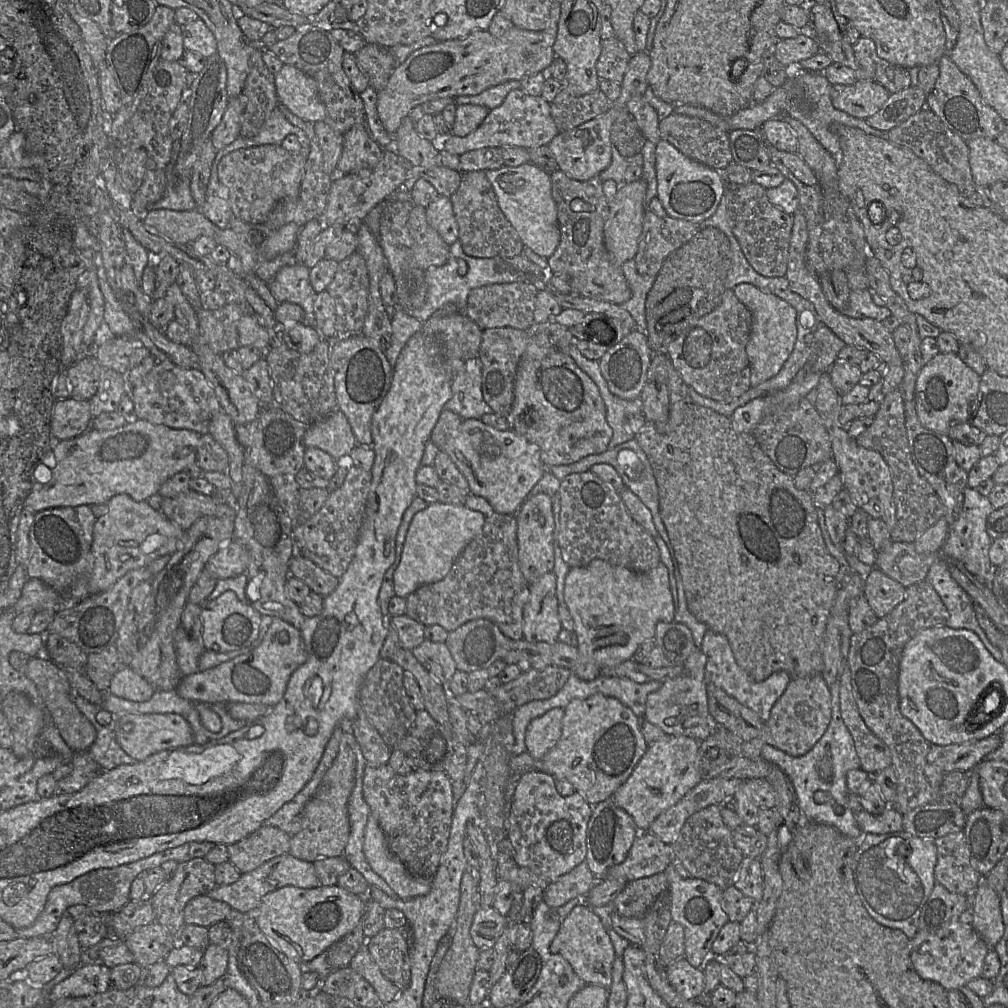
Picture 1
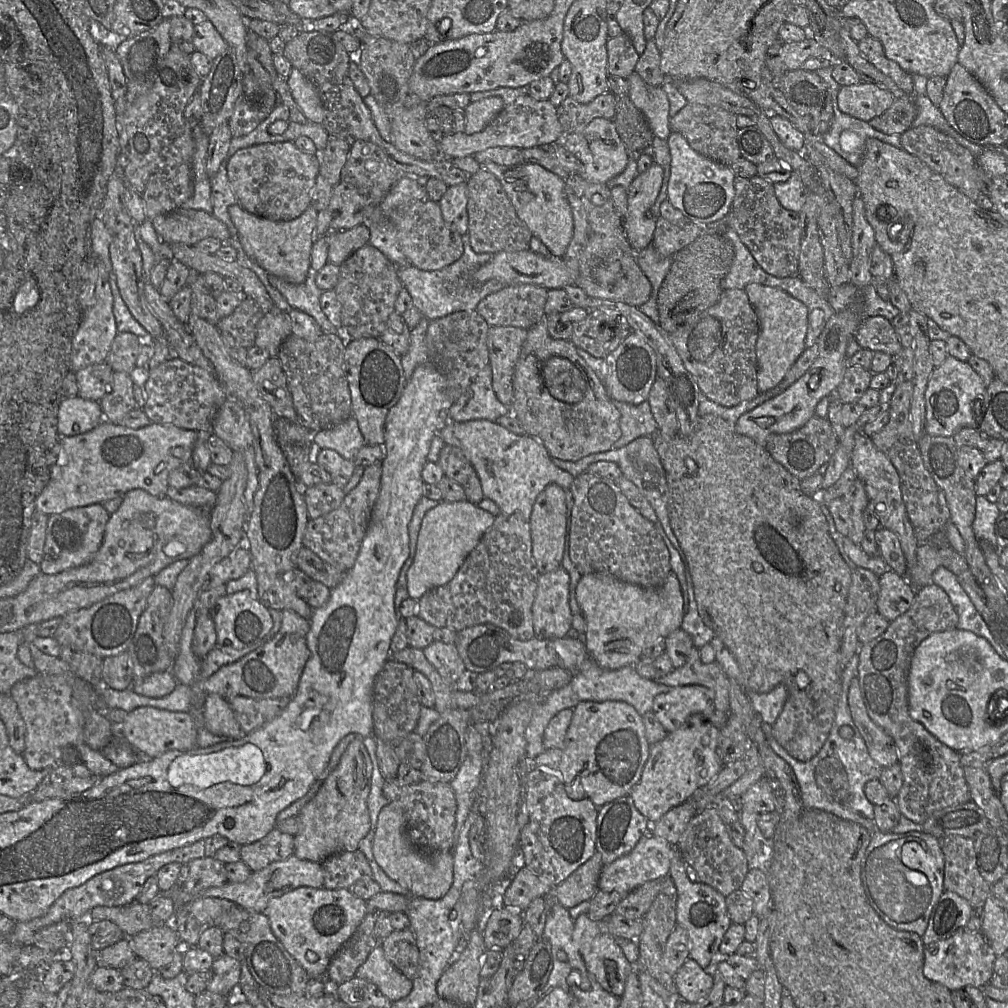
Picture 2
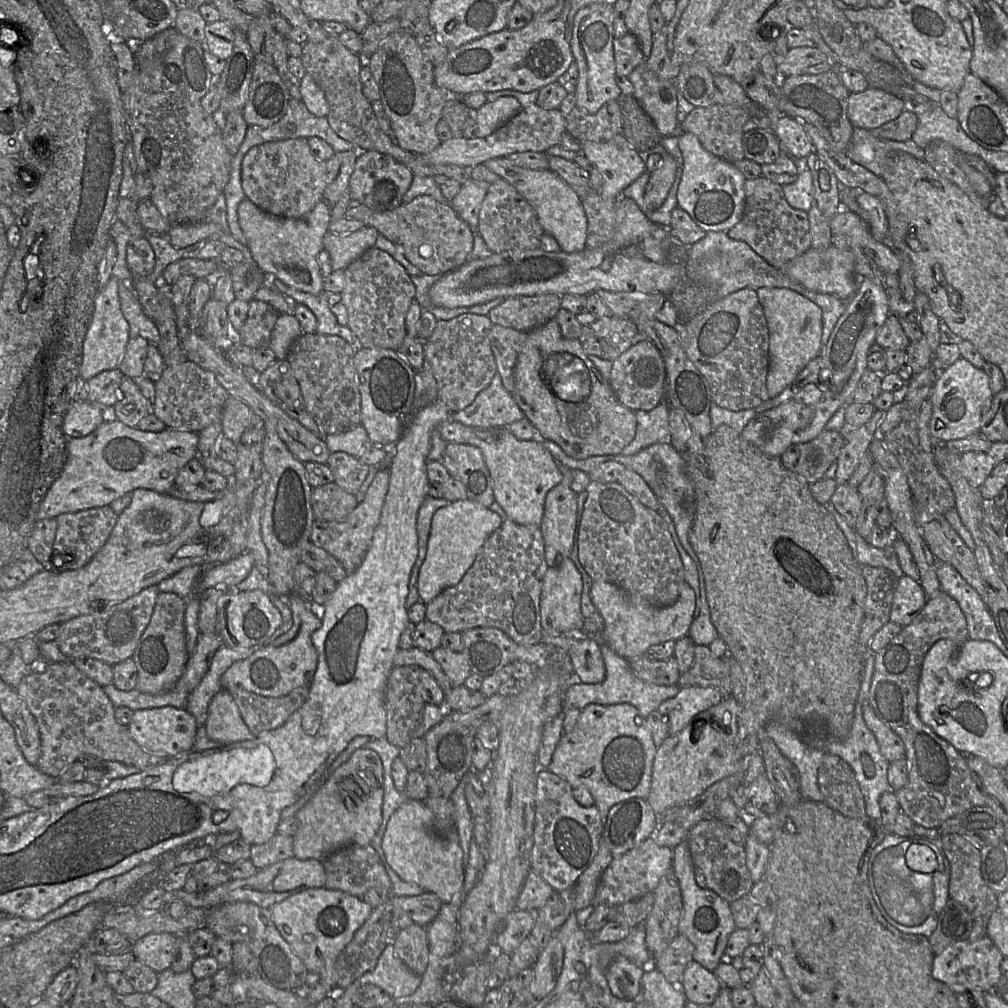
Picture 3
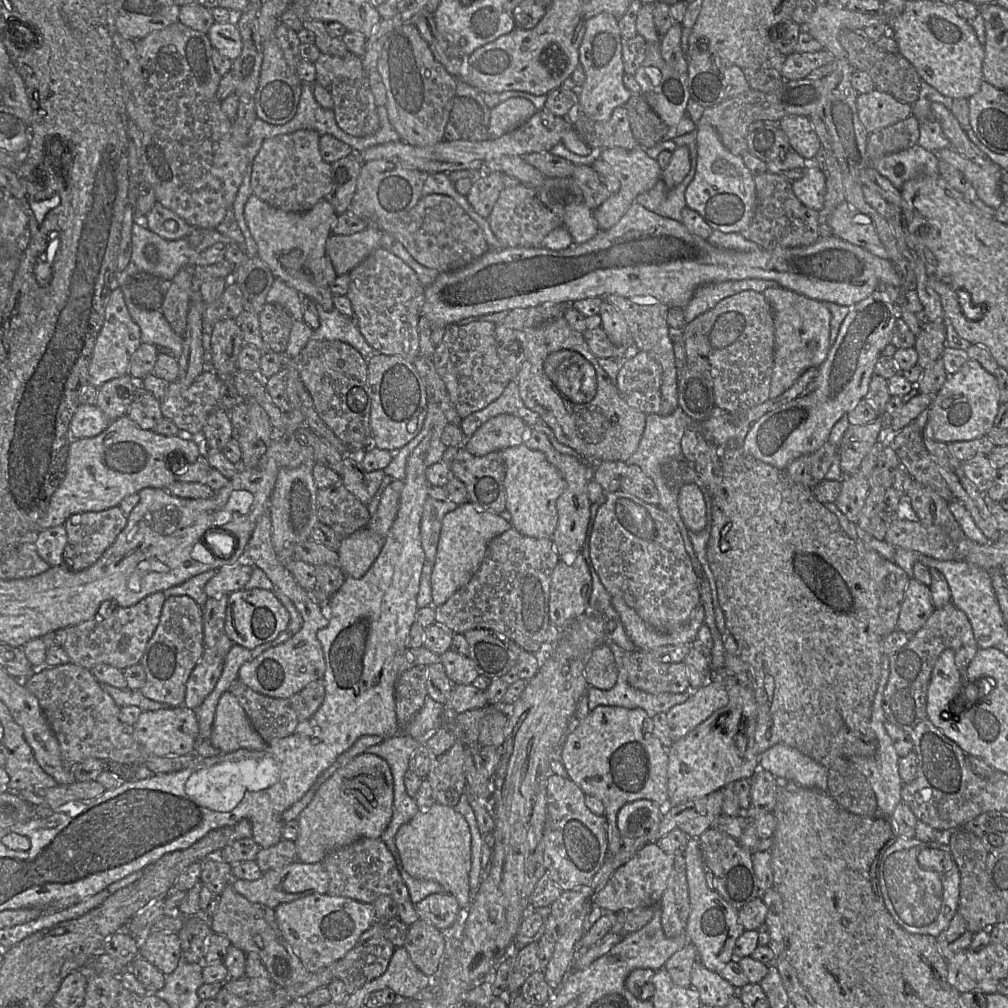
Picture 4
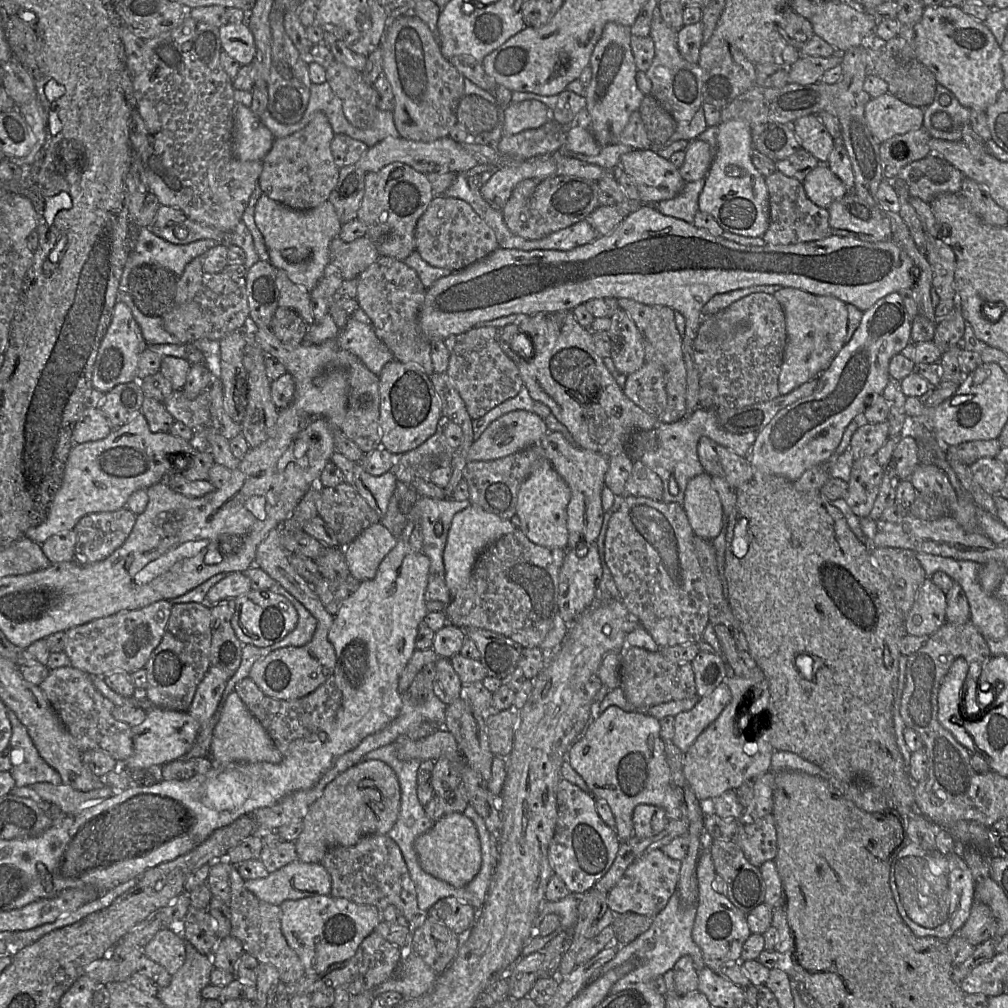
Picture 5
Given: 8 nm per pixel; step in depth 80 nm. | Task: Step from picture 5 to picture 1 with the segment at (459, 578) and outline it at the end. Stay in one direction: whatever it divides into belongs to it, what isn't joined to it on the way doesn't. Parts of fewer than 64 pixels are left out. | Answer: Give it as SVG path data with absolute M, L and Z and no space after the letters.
M437 502L416 513L408 528L399 565L393 573L395 595L406 598L419 587L441 581L466 546L481 532L486 516L465 505Z

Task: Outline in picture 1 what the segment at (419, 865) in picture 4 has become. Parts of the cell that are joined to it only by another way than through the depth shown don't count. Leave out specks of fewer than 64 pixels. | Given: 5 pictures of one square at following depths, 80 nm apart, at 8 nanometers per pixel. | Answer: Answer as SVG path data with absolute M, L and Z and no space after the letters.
M369 816L364 835L364 854L372 869L403 899L423 896L430 892L432 877L412 875L389 849L386 836L375 816Z

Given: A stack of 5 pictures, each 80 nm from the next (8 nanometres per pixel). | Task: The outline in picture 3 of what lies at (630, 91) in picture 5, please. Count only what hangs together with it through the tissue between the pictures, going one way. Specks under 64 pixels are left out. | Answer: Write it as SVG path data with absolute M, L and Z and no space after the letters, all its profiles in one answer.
M594 3L581 8L574 18L573 34L570 42L574 62L579 76L573 94L576 105L587 114L596 113L610 100L619 100L622 93L616 84L616 69L613 53L614 8L608 3Z

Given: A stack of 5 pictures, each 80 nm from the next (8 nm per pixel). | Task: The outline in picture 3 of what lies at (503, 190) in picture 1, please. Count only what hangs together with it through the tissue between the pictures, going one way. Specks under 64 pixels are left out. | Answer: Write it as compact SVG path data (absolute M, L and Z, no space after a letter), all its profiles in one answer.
M505 157L492 158L484 165L511 184L533 207L544 233L553 236L560 250L571 253L585 248L587 218L574 189L550 170L534 170L515 165Z

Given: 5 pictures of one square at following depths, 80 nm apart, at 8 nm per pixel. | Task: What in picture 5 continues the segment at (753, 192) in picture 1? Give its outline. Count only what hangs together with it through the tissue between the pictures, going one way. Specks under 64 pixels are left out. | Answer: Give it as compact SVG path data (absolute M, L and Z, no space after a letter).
M775 171L765 177L765 182L769 194L769 225L762 236L765 244L796 244L831 235L828 209L817 206L807 197L802 181Z

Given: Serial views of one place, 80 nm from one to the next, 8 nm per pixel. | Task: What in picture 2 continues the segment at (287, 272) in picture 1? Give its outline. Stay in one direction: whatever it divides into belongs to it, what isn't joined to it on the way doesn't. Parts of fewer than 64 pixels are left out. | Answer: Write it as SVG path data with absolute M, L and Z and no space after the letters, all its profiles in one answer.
M310 268L305 281L301 284L293 284L286 280L269 274L270 284L285 298L290 308L298 309L311 316L322 334L335 334L348 345L354 338L343 328L336 328L328 320L321 309L320 296L322 290L315 283L315 270Z

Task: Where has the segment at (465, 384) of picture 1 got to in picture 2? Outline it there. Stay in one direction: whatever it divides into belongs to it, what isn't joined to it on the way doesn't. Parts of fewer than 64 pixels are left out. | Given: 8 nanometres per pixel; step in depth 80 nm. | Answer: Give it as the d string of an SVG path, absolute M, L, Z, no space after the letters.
M490 366L482 369L470 387L454 402L449 409L452 421L466 422L470 420L496 420L511 412L511 407L502 404L492 386Z

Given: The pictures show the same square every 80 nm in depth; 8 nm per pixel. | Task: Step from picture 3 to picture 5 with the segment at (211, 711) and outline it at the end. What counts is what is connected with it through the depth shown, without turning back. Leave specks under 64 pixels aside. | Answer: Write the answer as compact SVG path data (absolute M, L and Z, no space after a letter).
M233 690L226 698L215 728L210 747L213 765L229 765L233 763L280 763L283 754L262 724L248 710L240 696Z

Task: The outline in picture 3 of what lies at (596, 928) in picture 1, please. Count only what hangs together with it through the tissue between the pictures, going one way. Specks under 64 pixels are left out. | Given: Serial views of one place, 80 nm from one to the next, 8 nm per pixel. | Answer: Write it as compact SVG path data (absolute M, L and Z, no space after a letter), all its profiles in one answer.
M618 956L606 970L606 979L613 996L633 1000L642 993L644 967Z

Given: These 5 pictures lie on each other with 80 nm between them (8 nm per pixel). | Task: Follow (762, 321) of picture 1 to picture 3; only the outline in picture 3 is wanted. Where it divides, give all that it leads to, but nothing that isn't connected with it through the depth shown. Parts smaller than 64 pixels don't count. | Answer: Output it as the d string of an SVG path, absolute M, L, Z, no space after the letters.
M761 287L755 290L763 307L769 329L769 370L766 389L769 397L780 394L799 372L822 351L822 310L799 294L781 287Z

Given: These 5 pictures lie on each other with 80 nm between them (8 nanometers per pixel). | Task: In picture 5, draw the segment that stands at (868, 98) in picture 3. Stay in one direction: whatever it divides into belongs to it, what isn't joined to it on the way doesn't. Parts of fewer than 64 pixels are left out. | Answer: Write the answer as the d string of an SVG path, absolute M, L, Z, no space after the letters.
M889 93L871 98L865 106L864 114L869 130L879 143L923 127L924 110L908 105Z

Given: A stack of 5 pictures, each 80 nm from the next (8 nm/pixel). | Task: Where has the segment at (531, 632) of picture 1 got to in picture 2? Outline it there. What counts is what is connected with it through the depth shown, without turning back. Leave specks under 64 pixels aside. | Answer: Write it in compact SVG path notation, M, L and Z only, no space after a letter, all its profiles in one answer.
M561 566L539 576L532 605L535 638L563 638L572 629L569 593L570 576Z

